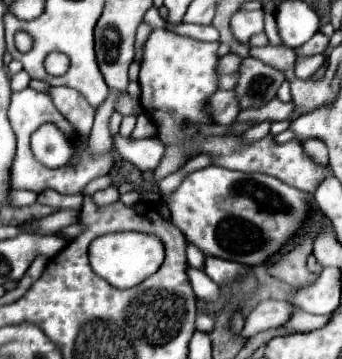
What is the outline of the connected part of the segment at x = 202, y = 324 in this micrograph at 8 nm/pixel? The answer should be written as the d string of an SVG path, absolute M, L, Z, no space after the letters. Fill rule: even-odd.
M198 314L198 318L196 318L196 330L202 332L202 334L212 334L214 320L208 314Z

